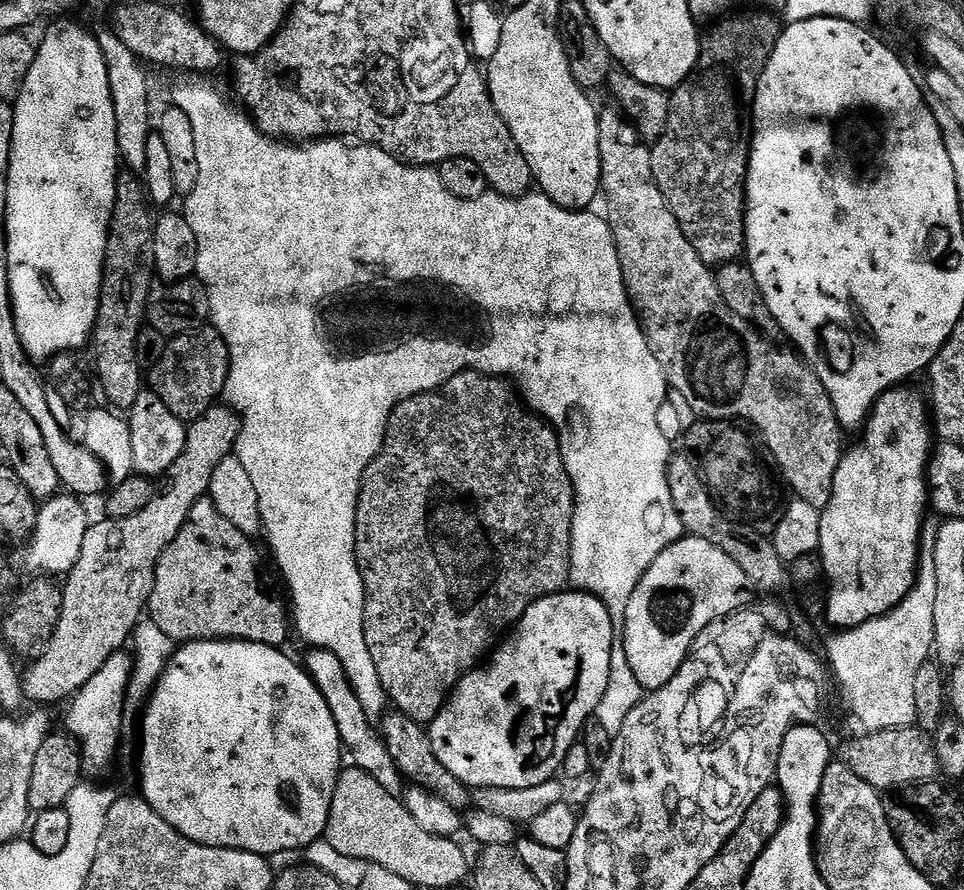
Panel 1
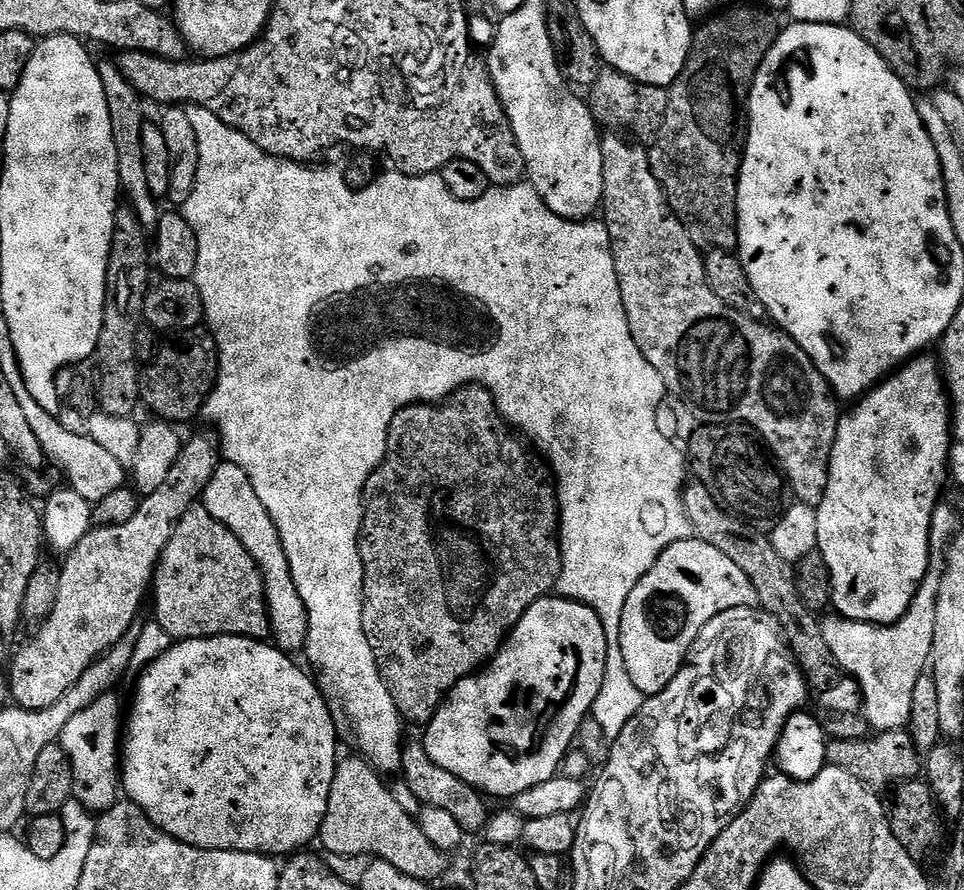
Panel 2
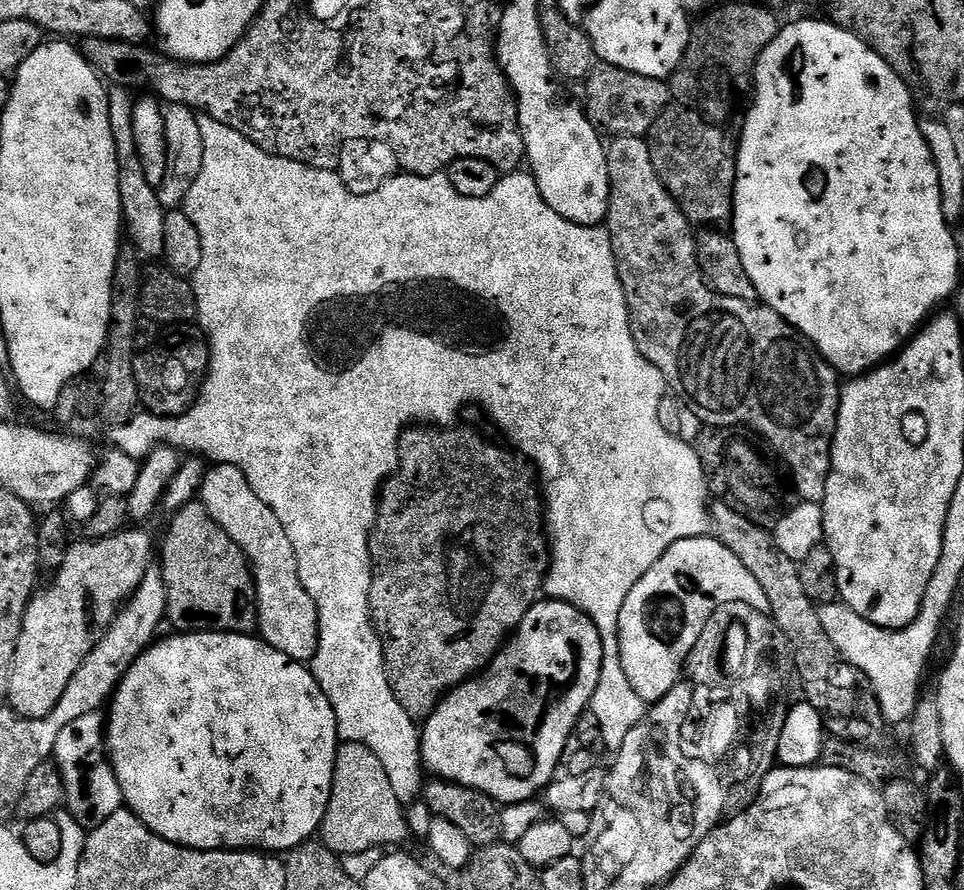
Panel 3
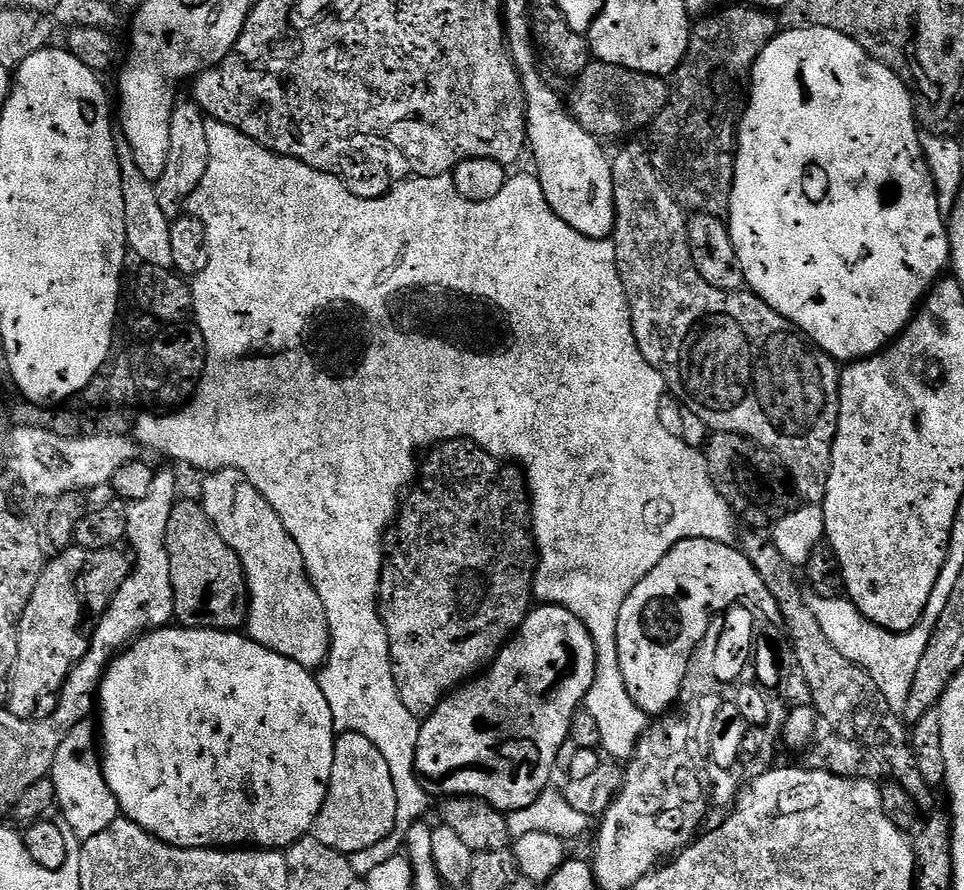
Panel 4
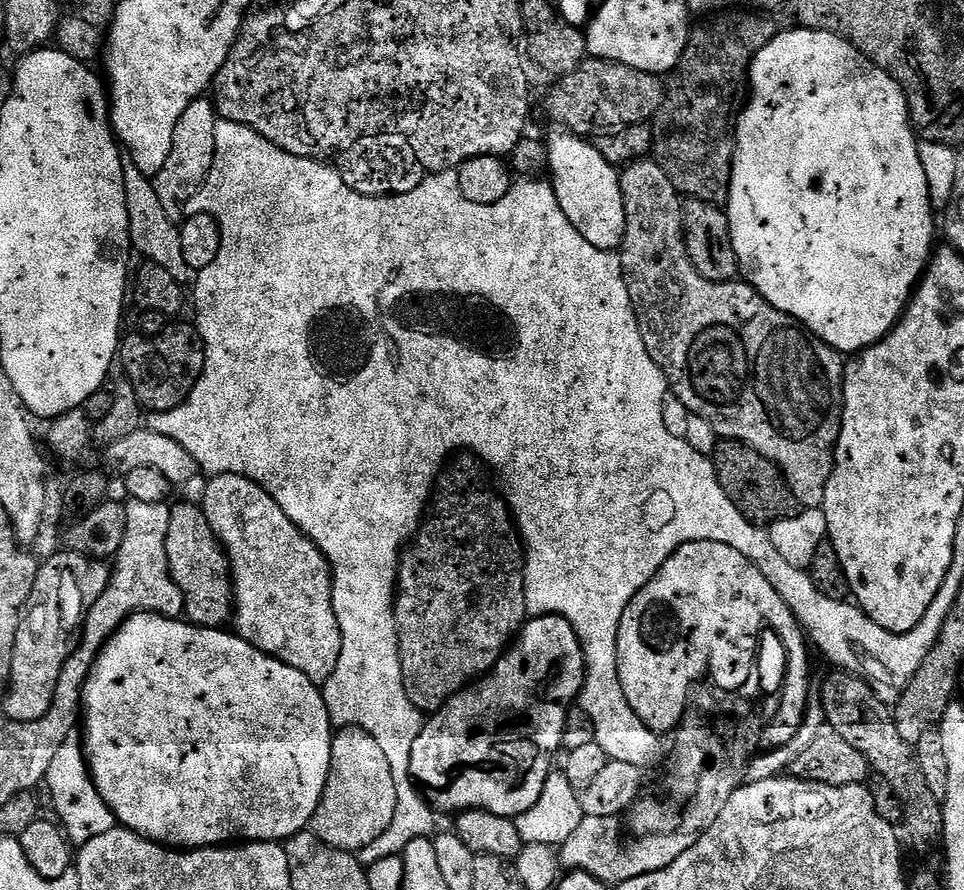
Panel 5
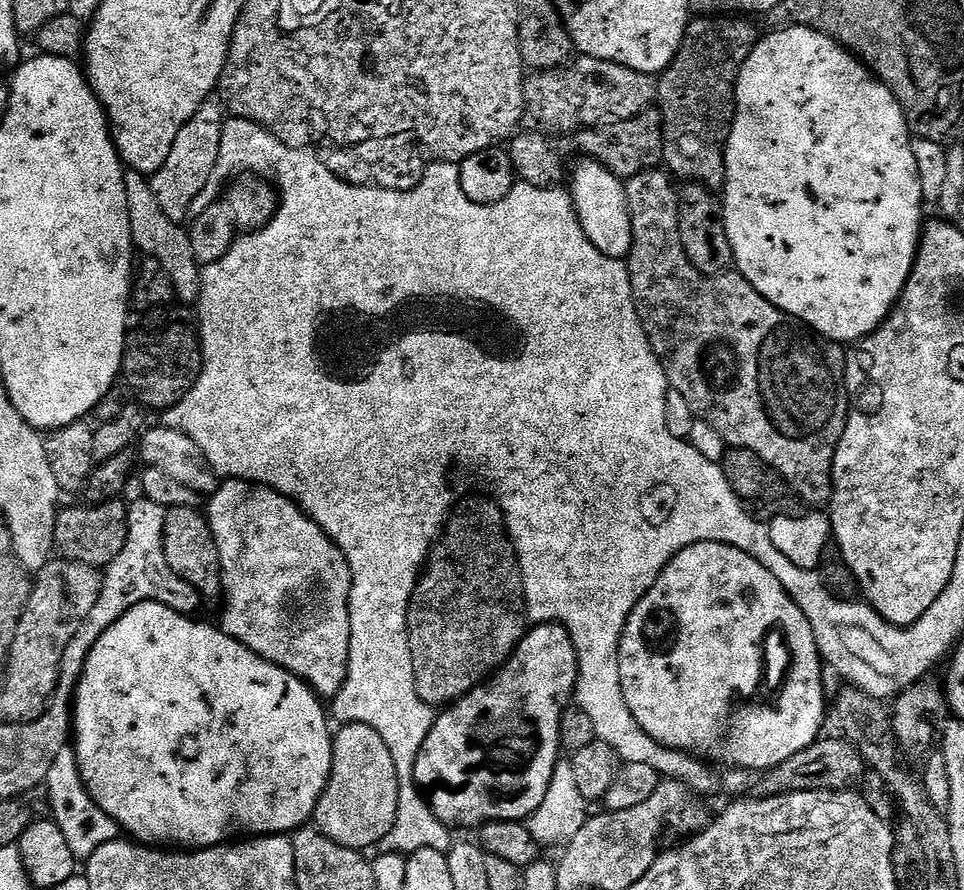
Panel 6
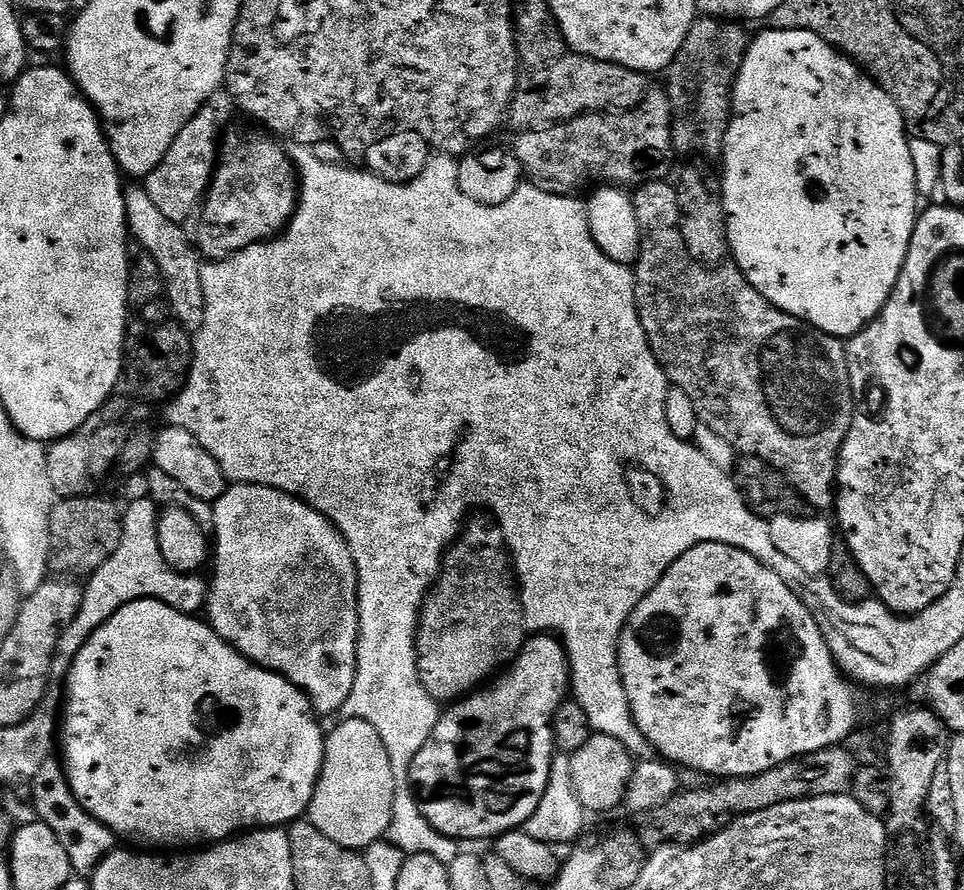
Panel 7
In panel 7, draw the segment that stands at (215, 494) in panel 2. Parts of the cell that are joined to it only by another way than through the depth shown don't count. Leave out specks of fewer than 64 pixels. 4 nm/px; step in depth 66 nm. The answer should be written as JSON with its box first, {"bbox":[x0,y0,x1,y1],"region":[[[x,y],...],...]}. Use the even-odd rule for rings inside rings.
{"bbox":[207,483,360,713],"region":[[[233,483],[211,508],[216,577],[208,589],[207,623],[253,664],[286,677],[307,696],[313,713],[339,713],[354,690],[360,633],[360,579],[346,538],[305,500],[261,484]]]}

